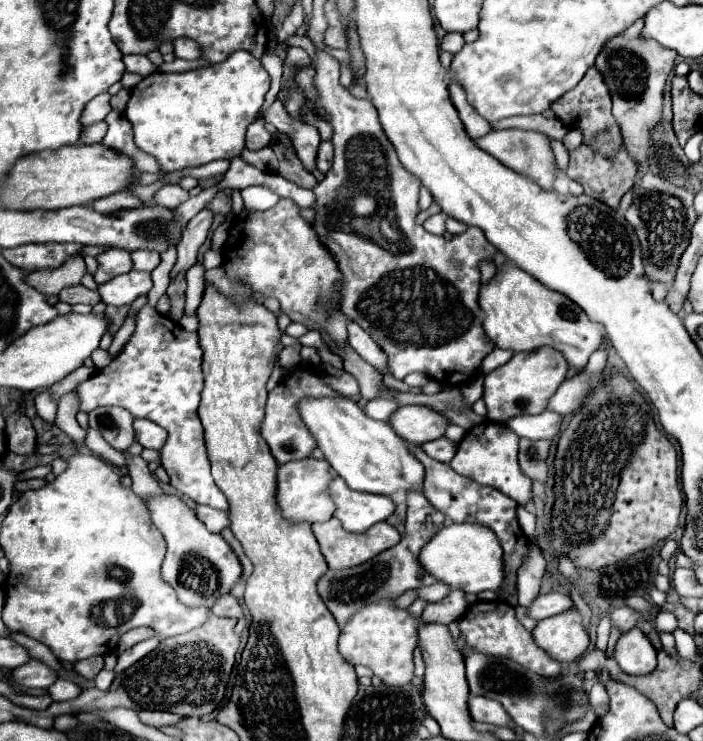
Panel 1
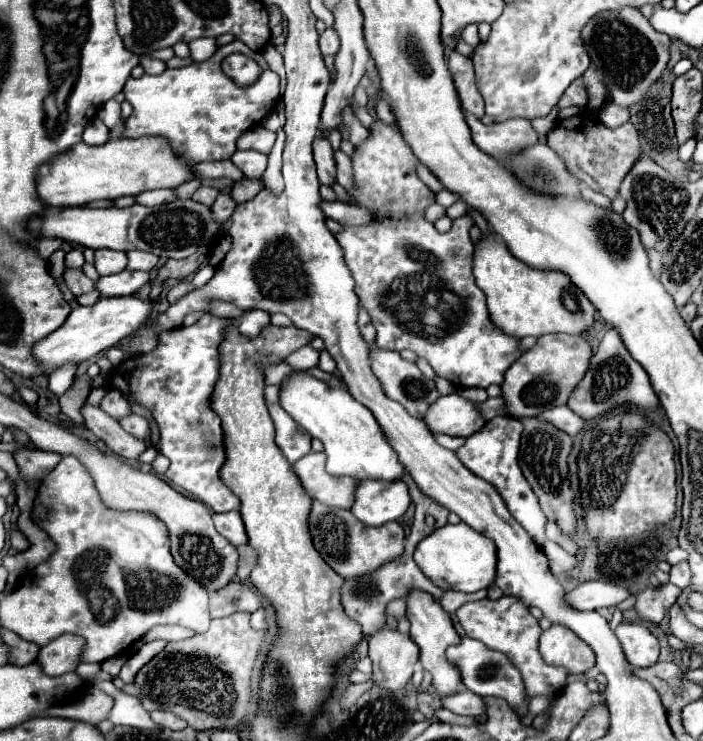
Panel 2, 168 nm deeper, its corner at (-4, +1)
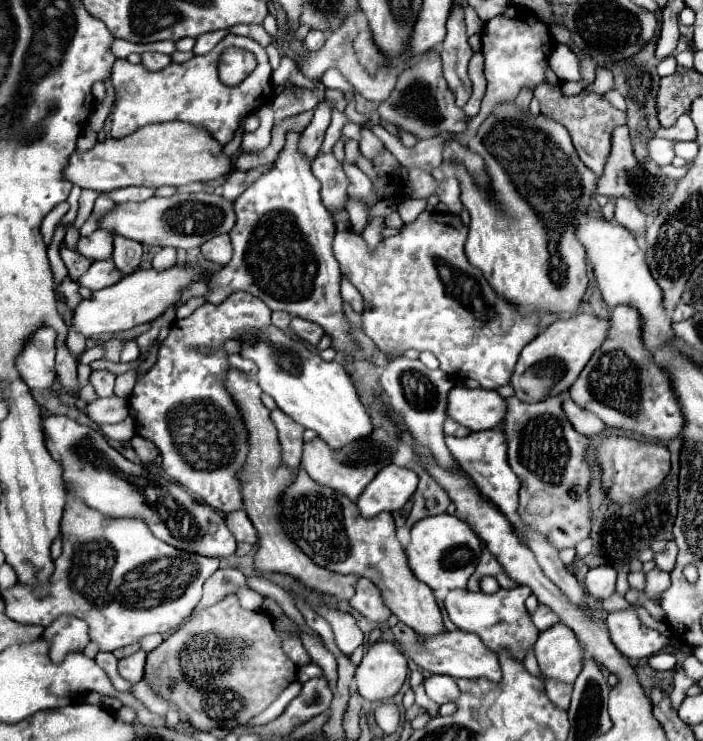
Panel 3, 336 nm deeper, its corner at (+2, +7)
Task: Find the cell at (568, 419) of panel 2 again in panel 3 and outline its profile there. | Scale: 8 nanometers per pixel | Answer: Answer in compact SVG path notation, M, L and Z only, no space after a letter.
M569 397L563 399L563 409L565 409L565 415L569 417L573 429L577 429L577 433L589 437L589 435L599 435L605 431L605 423L599 417L577 407Z

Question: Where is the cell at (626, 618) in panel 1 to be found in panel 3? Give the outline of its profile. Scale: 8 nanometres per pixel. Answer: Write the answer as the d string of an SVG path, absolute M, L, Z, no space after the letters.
M653 569L649 573L645 573L645 589L643 593L659 605L659 597L661 593L665 593L665 589L669 587L669 575L663 573L661 569Z

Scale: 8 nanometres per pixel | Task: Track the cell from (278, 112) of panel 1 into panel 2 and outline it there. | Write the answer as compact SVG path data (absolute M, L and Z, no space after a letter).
M315 139L313 143L313 155L315 155L315 163L317 163L317 175L319 181L327 187L333 187L335 183L335 159L333 159L333 149L329 145L327 139Z

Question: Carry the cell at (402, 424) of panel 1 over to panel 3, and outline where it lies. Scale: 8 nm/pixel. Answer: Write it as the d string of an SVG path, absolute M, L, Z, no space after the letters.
M453 387L449 391L447 417L469 431L493 429L503 423L505 399L489 389Z

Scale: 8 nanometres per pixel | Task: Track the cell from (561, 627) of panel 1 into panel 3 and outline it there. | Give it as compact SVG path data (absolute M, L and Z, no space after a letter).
M557 623L539 635L535 643L535 657L543 677L563 683L573 683L585 661L583 647L575 633L563 623Z

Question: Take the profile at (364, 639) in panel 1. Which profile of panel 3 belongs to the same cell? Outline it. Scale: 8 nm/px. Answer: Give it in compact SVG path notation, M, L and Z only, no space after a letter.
M373 643L355 671L355 685L363 699L379 701L393 697L407 677L407 657L395 643Z

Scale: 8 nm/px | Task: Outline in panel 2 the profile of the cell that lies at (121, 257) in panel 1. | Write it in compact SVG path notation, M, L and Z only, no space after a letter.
M97 249L95 251L95 269L99 275L113 275L123 271L127 265L127 257L123 251L111 251L111 249Z

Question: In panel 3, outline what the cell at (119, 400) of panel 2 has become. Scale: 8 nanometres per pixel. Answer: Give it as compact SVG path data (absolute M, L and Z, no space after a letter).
M93 371L91 373L91 383L95 387L97 397L113 397L113 387L115 387L115 375L109 371Z

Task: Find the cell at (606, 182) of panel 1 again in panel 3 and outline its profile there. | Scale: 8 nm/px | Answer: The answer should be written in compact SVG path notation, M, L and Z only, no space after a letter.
M547 81L533 91L533 97L541 105L541 115L553 117L553 121L557 121L557 123L561 123L561 125L565 125L569 129L573 147L577 149L577 155L581 157L581 161L597 177L601 177L603 167L605 167L605 161L609 159L613 129L617 125L625 125L627 123L627 115L623 111L615 109L601 95L595 95L595 93L579 93L577 97L565 97L565 95L561 95L559 87L551 87Z

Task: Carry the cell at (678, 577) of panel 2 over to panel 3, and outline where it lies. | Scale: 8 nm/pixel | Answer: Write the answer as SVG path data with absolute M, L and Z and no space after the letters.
M669 541L667 543L667 549L663 553L657 553L655 555L655 563L661 571L665 573L671 573L675 569L675 559L677 559L677 545L675 541Z

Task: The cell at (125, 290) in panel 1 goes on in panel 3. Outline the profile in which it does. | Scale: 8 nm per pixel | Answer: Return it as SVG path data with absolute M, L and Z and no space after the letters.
M111 259L107 261L95 261L89 271L77 281L81 287L87 287L91 291L97 291L97 289L103 289L103 287L109 287L117 281L123 279L123 273L115 267L115 263Z

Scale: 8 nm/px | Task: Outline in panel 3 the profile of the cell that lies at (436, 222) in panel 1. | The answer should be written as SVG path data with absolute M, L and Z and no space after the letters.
M407 199L397 207L397 213L401 215L403 223L409 223L425 209L427 209L427 199Z

